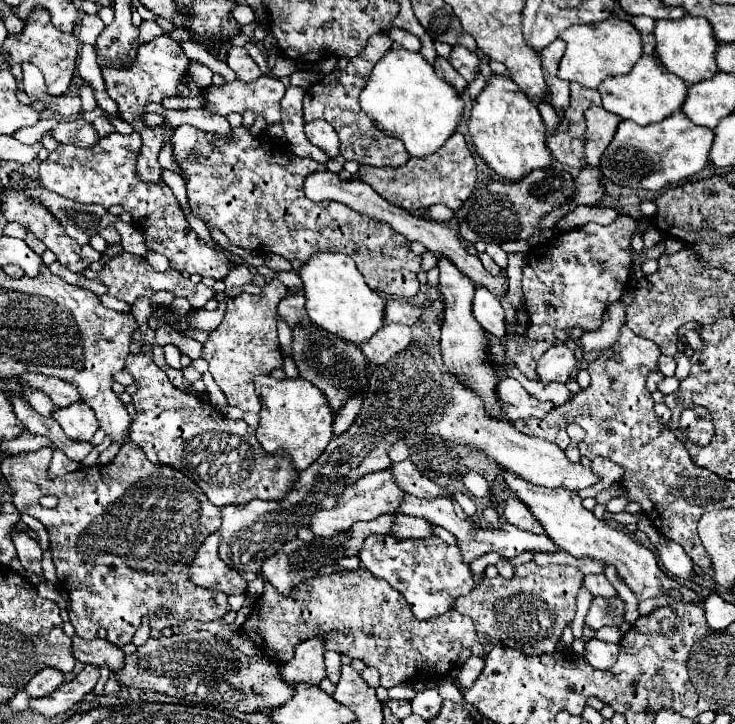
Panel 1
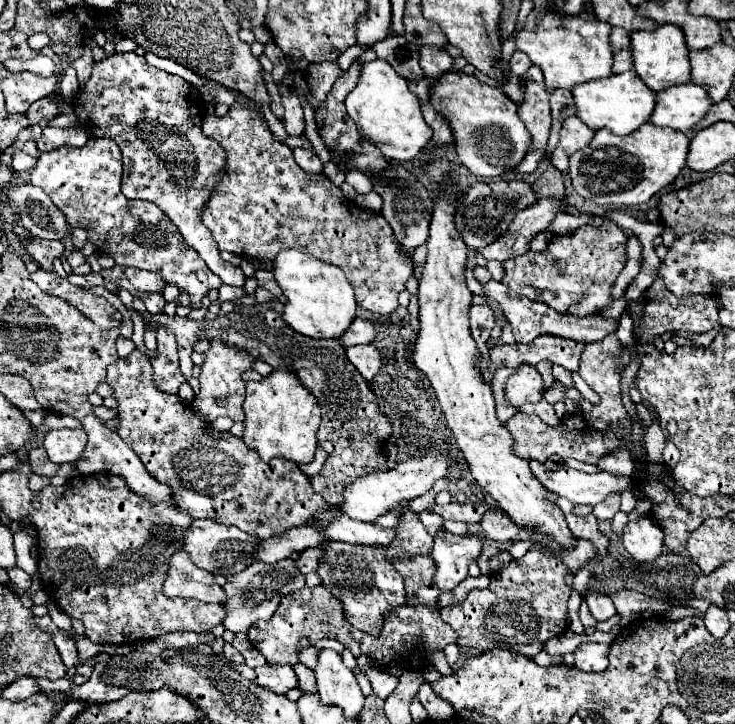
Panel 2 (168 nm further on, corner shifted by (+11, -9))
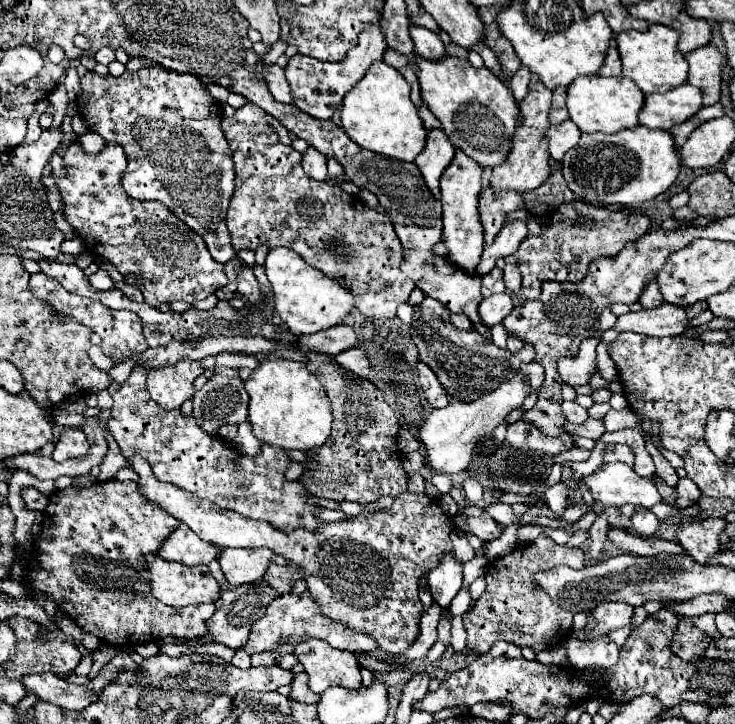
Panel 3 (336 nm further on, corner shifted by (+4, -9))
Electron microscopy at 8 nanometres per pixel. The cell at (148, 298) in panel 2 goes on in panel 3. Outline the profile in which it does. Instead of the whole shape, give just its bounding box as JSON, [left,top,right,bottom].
[57,142,227,306]

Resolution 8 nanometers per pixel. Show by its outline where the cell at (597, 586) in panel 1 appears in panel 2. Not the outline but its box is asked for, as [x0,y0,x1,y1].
[584,594,616,622]

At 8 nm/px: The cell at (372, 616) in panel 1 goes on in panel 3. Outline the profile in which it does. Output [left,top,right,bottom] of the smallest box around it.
[243,592,377,656]

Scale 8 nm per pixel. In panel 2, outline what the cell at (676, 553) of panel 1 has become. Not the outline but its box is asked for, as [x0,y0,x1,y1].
[622,518,664,564]

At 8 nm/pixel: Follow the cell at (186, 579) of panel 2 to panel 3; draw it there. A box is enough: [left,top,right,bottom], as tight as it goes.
[145,554,219,606]

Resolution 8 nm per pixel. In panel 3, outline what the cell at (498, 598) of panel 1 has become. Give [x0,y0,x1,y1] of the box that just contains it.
[463,534,585,654]

